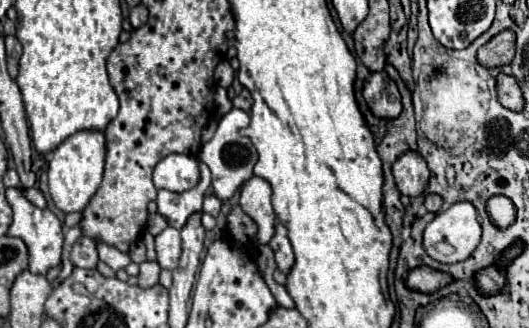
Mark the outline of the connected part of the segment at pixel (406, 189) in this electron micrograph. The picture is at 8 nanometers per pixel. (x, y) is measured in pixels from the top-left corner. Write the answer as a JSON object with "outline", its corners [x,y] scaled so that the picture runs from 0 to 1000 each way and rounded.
{"outline":[[[779,454],[764,460],[745,491],[741,534],[745,534],[745,552],[752,564],[752,582],[760,595],[771,595],[771,601],[794,595],[805,576],[809,546],[813,546],[813,521],[805,509],[802,479]]]}

